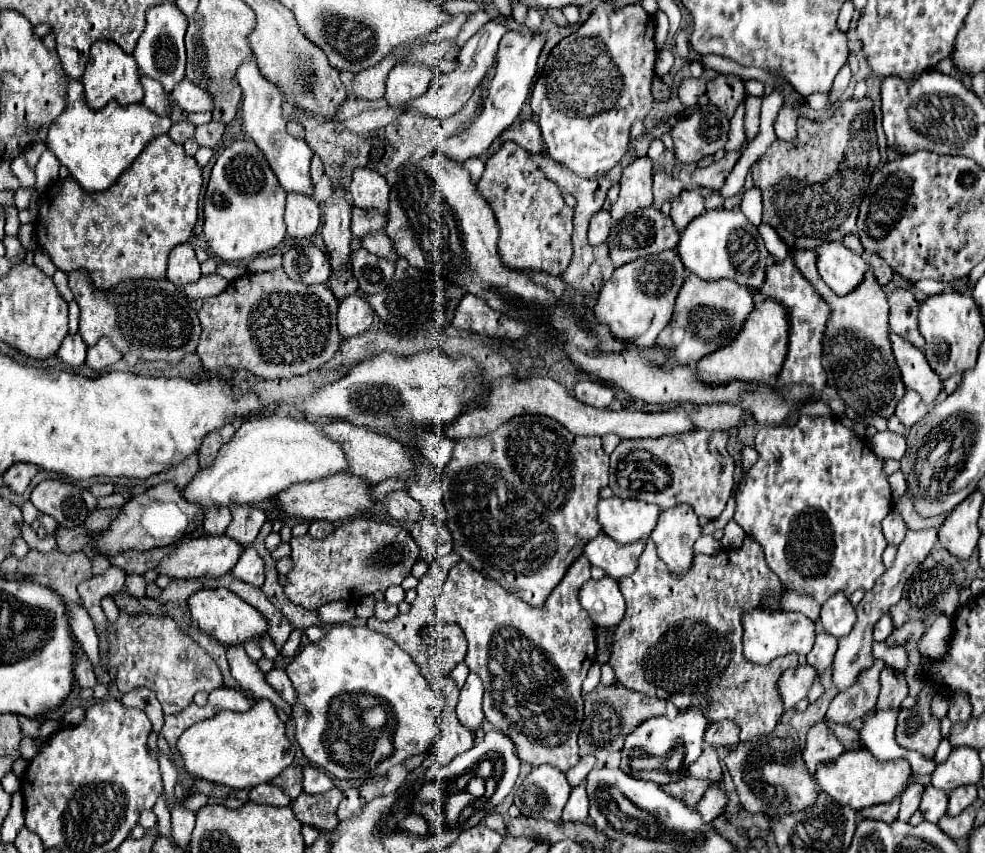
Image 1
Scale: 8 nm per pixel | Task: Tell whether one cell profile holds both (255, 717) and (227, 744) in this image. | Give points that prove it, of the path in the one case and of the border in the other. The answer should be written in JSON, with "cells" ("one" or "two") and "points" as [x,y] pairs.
{"cells":"one","points":[[239,733]]}

